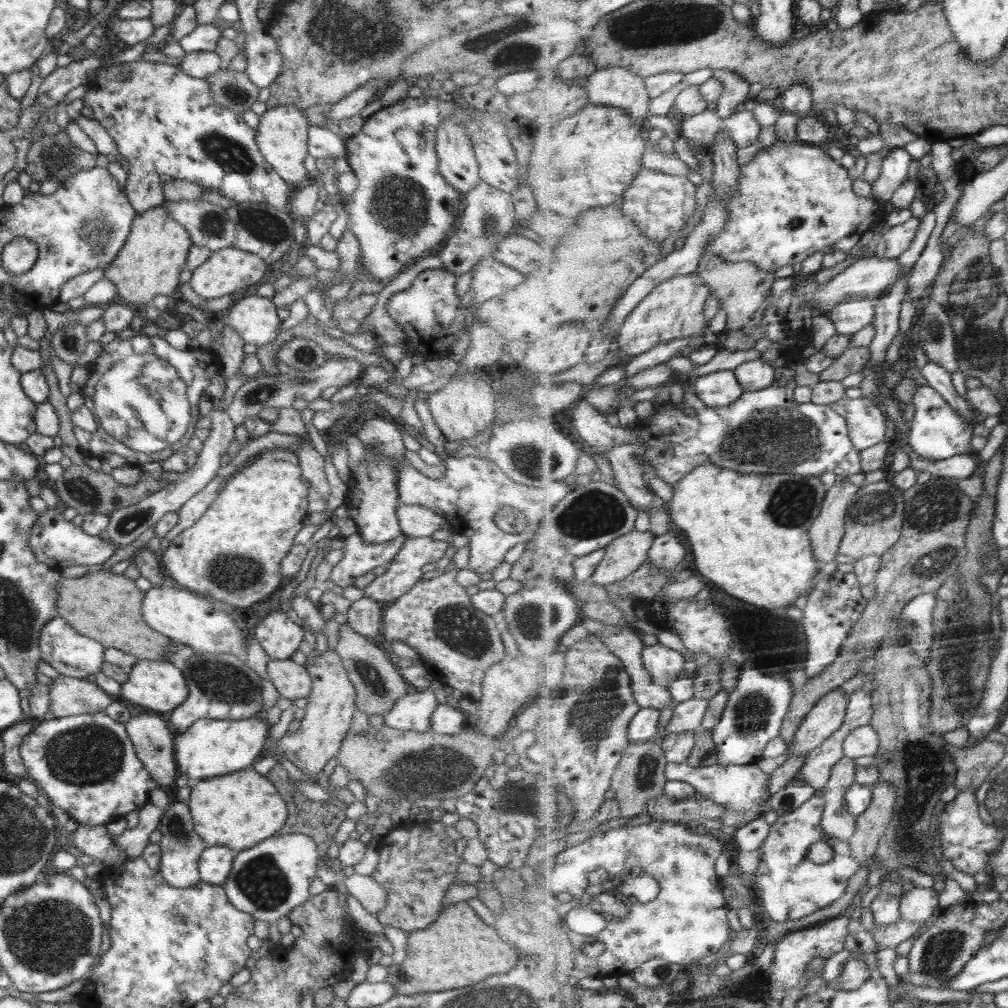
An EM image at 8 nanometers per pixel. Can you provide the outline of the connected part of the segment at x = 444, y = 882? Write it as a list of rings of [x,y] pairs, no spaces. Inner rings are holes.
[[[429,820],[426,834],[416,824],[412,828],[392,828],[378,837],[379,864],[371,877],[387,894],[387,905],[376,916],[384,927],[394,926],[407,934],[426,928],[439,918],[448,886],[457,882],[457,868],[464,861],[455,853],[455,841],[442,828],[441,821]],[[432,825],[440,825],[440,832],[434,832]]]

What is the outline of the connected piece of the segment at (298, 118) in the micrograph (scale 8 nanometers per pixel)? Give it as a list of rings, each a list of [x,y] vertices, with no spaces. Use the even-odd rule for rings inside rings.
[[[294,105],[277,106],[266,109],[261,114],[260,126],[256,132],[256,143],[262,156],[272,168],[288,183],[295,187],[297,182],[306,178],[307,168],[304,159],[308,154],[309,123],[304,111]]]

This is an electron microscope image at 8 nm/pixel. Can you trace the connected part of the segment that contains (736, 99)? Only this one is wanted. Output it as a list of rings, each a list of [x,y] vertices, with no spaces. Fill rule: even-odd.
[[[728,69],[715,70],[714,76],[725,86],[723,96],[717,102],[715,113],[722,118],[730,118],[736,112],[736,108],[740,104],[745,104],[750,98],[752,83]]]

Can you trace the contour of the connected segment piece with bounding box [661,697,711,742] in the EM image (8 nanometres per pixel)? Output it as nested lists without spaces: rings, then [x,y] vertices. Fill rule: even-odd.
[[[694,697],[692,700],[680,703],[674,711],[674,715],[670,720],[666,733],[661,735],[662,742],[664,738],[672,733],[695,731],[703,726],[706,718],[710,701]]]

